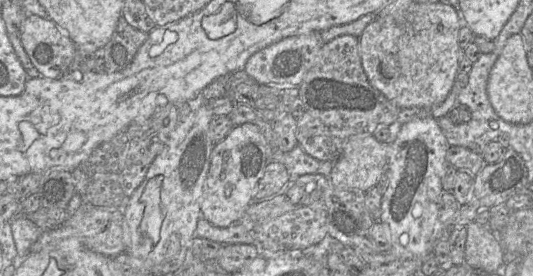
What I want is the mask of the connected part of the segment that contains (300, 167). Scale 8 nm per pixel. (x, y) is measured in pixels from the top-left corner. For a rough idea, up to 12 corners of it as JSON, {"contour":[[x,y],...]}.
{"contour":[[300,145],[276,148],[270,161],[282,163],[291,179],[329,177],[334,163],[313,158]]}

